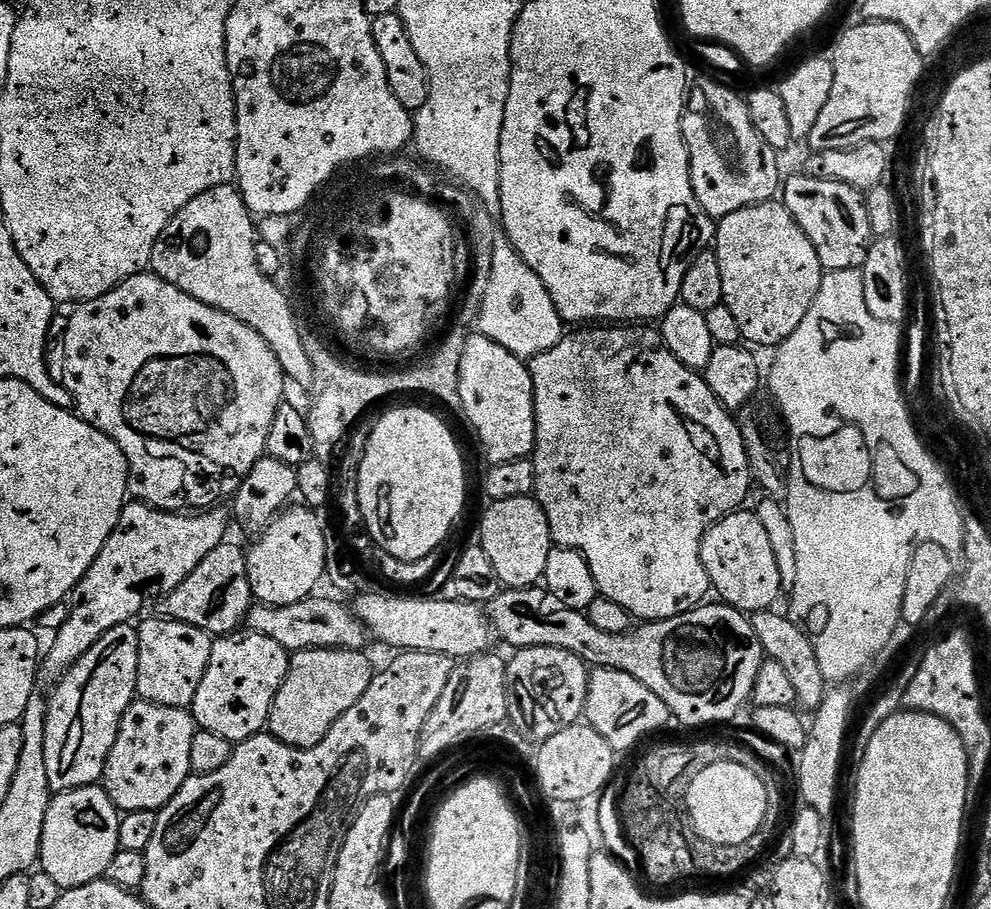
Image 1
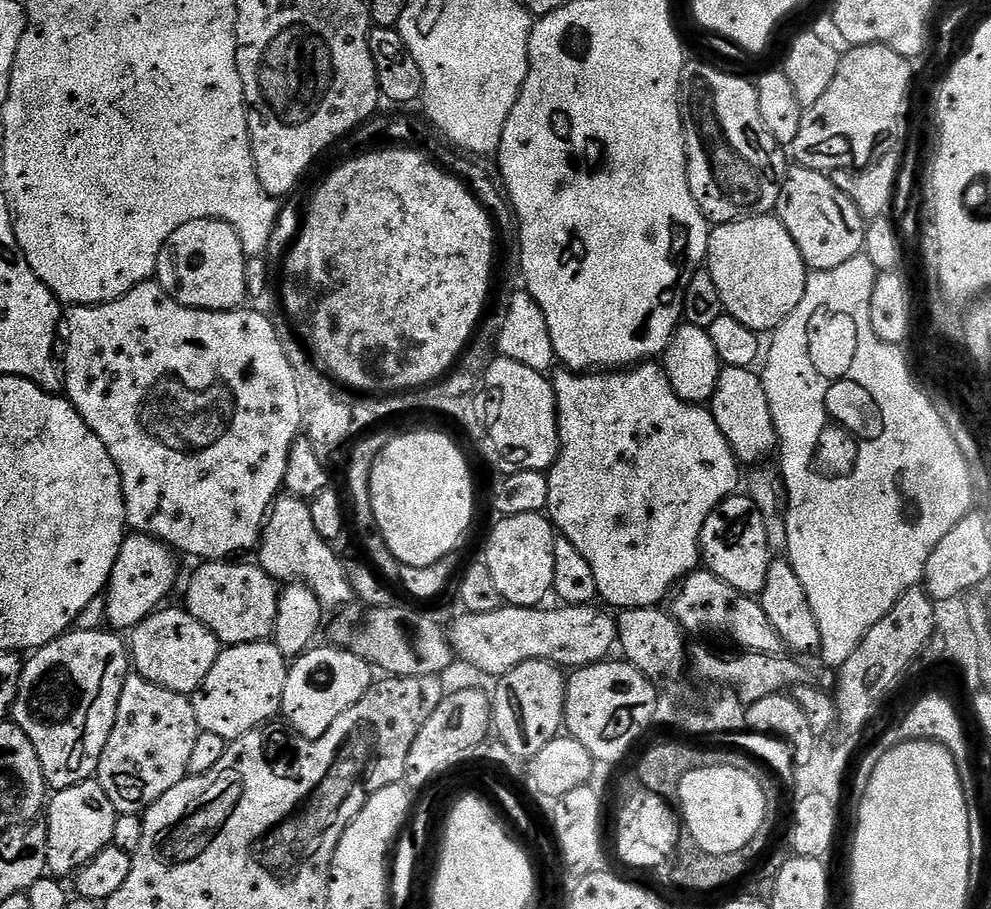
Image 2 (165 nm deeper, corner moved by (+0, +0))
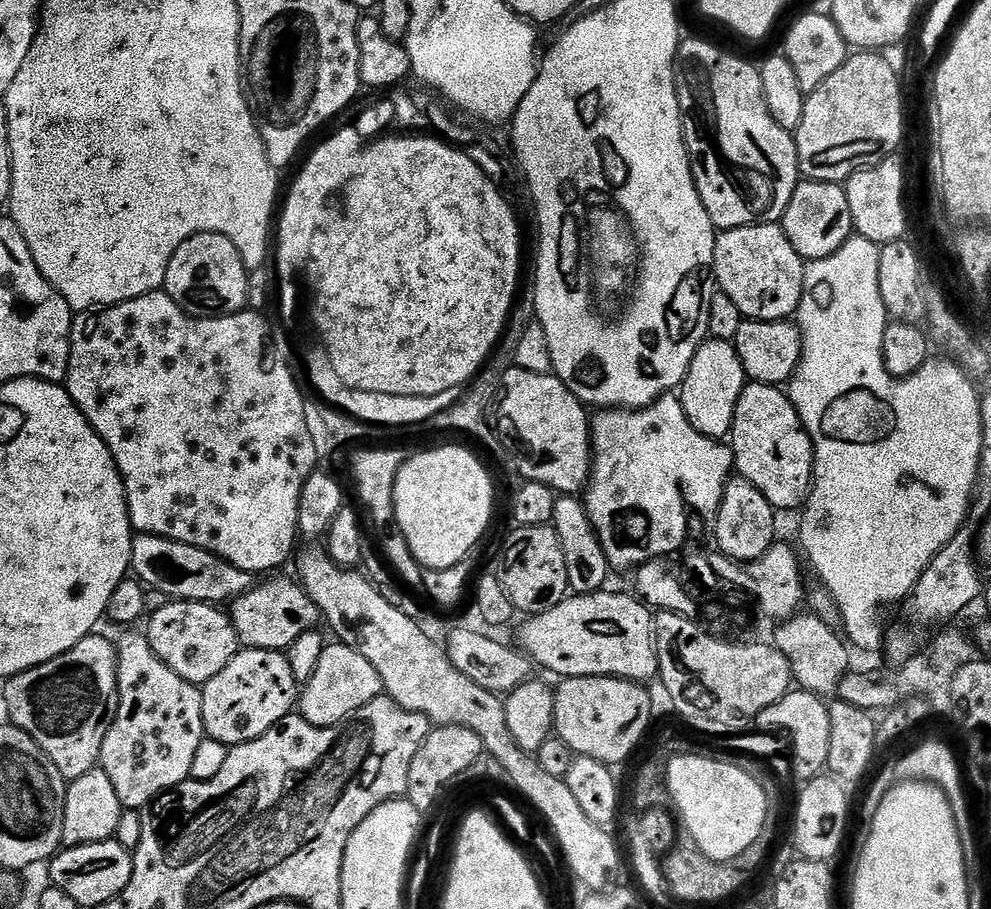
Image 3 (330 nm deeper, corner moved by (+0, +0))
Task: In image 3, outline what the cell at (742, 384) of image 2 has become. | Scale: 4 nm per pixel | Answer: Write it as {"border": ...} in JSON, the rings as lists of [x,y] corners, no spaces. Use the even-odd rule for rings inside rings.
{"border":[[[745,383],[742,394],[738,398],[738,406],[734,410],[730,447],[739,479],[753,484],[762,494],[762,498],[770,502],[772,508],[781,513],[788,512],[791,508],[803,509],[808,494],[812,490],[814,446],[810,434],[804,429],[802,418],[798,418],[798,410],[788,398],[787,391],[781,390],[775,384]]]}

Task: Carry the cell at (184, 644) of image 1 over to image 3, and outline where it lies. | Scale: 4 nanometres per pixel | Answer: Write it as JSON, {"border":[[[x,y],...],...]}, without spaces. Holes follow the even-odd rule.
{"border":[[[172,600],[164,602],[152,617],[147,617],[146,635],[154,654],[158,654],[158,658],[162,658],[162,662],[170,666],[174,674],[178,674],[178,678],[197,686],[208,684],[210,678],[214,678],[214,674],[222,674],[222,670],[226,670],[226,662],[230,662],[241,651],[242,645],[232,625],[232,617],[222,609],[223,607],[204,604],[200,600]]]}

